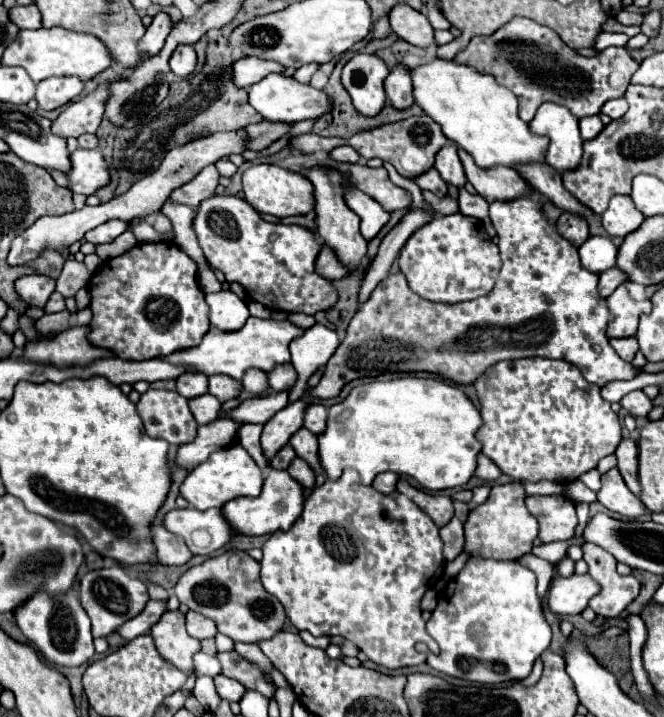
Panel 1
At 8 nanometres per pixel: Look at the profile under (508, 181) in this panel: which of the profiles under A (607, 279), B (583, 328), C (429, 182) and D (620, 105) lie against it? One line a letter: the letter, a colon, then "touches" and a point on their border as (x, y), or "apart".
A: apart
B: touches (511, 199)
C: apart
D: apart

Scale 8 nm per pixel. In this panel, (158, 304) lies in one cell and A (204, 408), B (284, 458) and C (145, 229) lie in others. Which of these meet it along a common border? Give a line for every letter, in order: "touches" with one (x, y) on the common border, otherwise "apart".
A: apart
B: apart
C: touches (151, 241)

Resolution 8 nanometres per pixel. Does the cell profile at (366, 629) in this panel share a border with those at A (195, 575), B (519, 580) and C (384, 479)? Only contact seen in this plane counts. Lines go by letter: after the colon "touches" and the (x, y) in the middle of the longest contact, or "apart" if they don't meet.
A: touches (271, 593)
B: touches (432, 638)
C: touches (380, 491)

